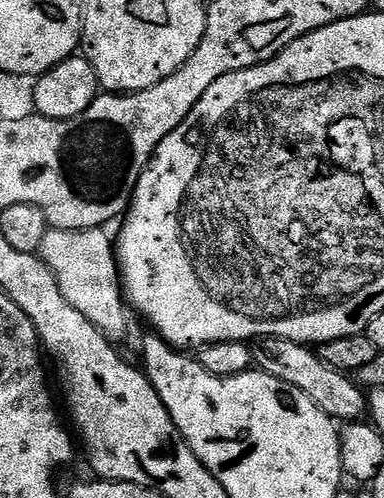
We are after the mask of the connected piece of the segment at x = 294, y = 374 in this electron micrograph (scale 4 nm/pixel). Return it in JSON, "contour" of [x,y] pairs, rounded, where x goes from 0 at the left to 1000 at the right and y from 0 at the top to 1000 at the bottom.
{"contour":[[[672,679],[648,695],[659,717],[659,735],[695,755],[716,755],[750,775],[766,775],[820,819],[831,819],[852,837],[888,851],[927,847],[943,837],[956,815],[956,791],[911,753],[841,731],[841,723],[802,693],[760,687],[745,679]]]}

